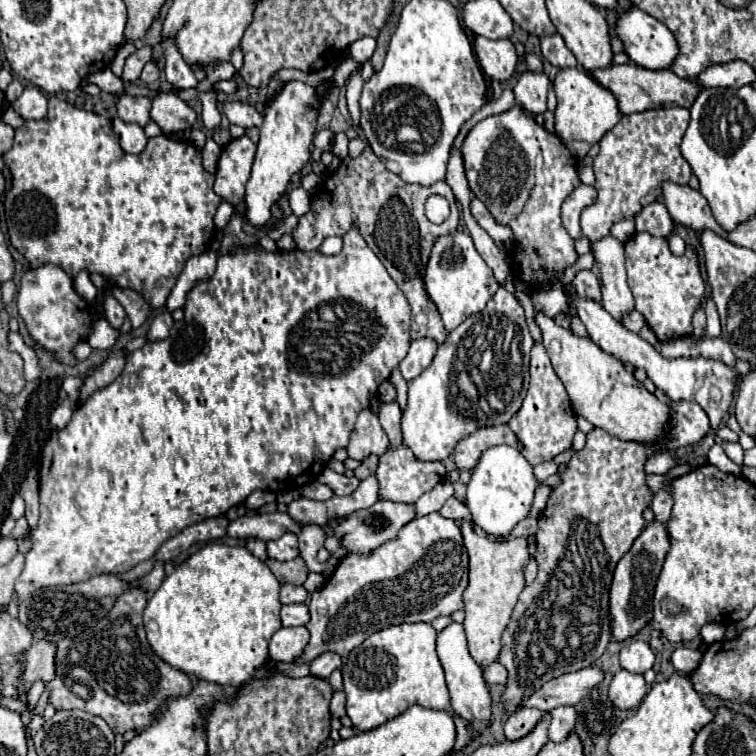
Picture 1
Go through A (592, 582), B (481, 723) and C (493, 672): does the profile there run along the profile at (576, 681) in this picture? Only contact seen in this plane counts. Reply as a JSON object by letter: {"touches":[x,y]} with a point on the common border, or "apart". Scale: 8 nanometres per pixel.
{"A":{"touches":[551,679]},"B":"apart","C":"apart"}

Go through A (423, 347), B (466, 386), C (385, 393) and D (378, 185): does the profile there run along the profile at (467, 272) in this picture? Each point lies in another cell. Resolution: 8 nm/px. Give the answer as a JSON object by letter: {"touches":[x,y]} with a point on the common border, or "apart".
{"A":"apart","B":{"touches":[476,312]},"C":"apart","D":{"touches":[423,280]}}

